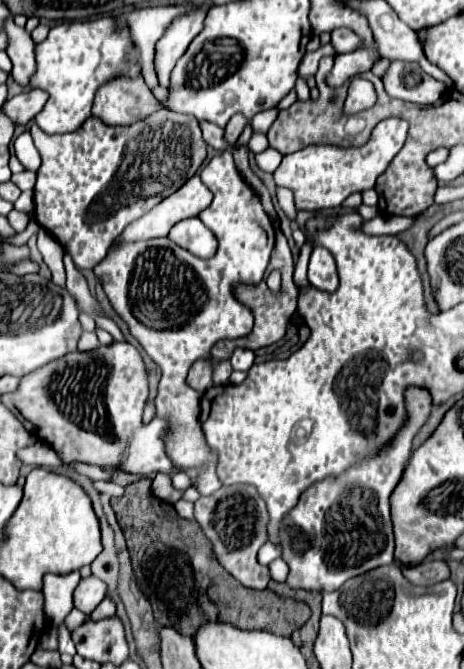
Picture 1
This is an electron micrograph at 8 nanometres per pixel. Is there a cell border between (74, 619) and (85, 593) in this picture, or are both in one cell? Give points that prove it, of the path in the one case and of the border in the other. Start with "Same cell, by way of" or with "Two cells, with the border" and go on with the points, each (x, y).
Two cells, with the border (73, 609), (78, 609), (81, 613), (84, 613), (88, 617)

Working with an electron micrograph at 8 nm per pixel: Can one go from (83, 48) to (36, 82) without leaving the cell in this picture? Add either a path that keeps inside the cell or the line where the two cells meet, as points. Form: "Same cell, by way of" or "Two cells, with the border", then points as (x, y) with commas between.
Same cell, by way of (71, 51), (66, 60)

